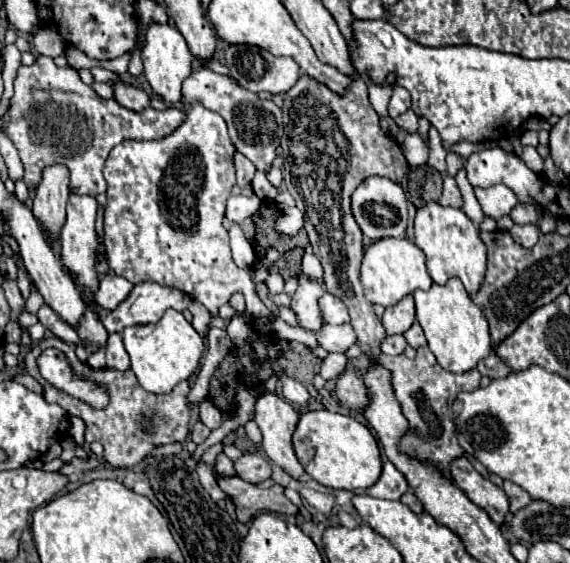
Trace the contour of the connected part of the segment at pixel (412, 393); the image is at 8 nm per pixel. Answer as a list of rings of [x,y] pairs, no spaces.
[[[428,346],[418,348],[418,354],[414,360],[408,360],[404,354],[400,356],[380,354],[380,362],[392,372],[392,386],[394,386],[396,398],[402,406],[404,416],[410,422],[410,432],[400,440],[400,448],[420,460],[432,460],[444,476],[450,476],[450,470],[448,470],[450,462],[464,454],[464,450],[456,440],[452,402],[456,400],[458,392],[462,390],[470,392],[480,386],[480,372],[476,368],[464,374],[448,372],[436,362],[436,356],[430,352]]]

